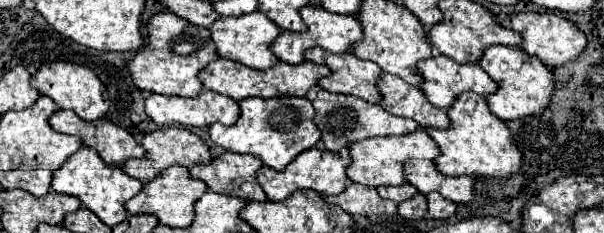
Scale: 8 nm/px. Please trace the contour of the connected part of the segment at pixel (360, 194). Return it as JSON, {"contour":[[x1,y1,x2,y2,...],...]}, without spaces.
{"contour":[[350,183,340,195,324,195,324,201,342,207,350,215,394,215,398,207,394,201,382,199,376,189,360,183]]}

